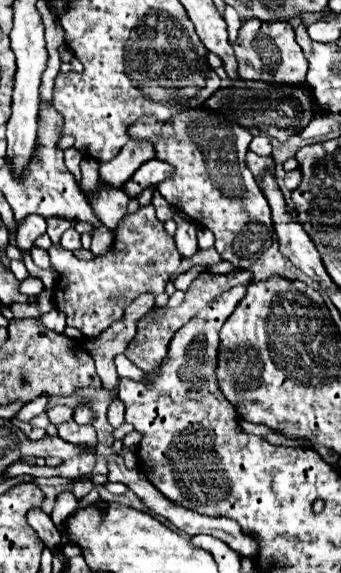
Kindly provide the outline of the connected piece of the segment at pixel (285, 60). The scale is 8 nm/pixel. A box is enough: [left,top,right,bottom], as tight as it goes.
[233,19,307,87]

